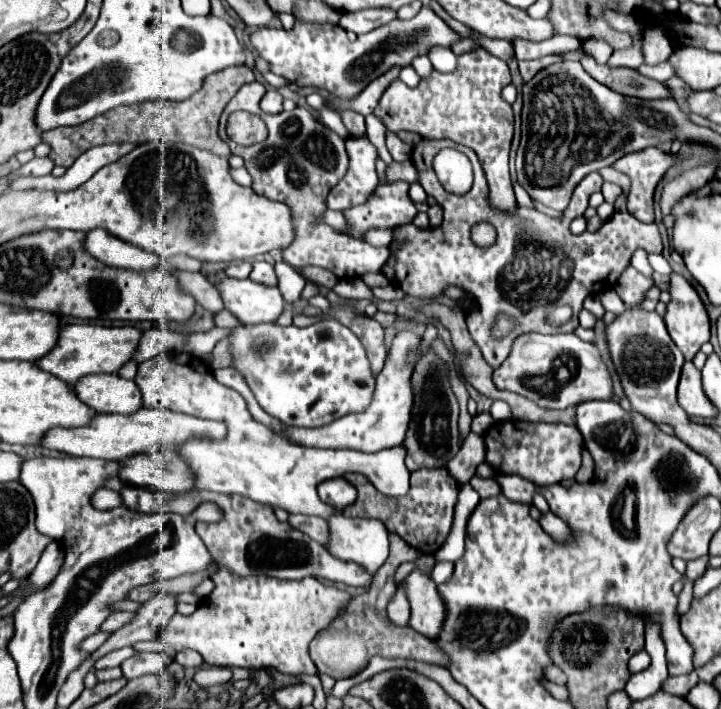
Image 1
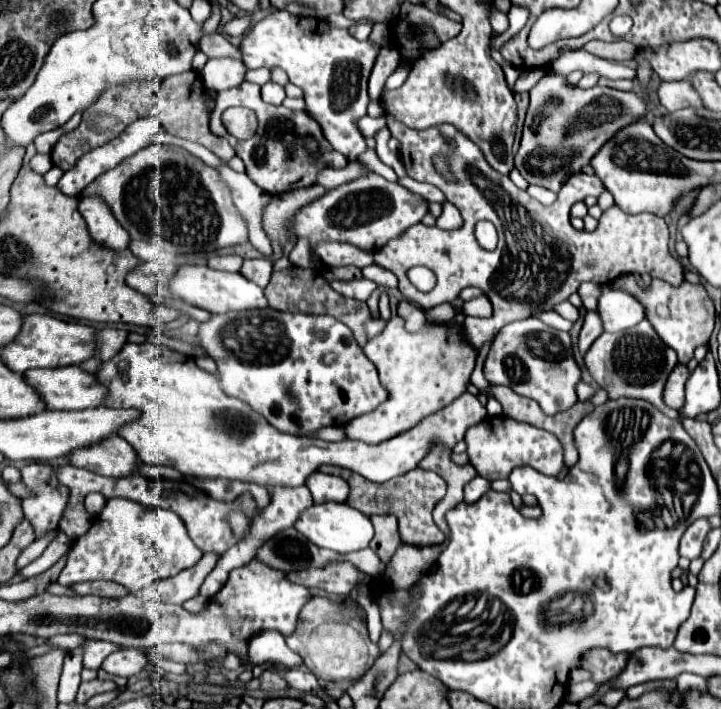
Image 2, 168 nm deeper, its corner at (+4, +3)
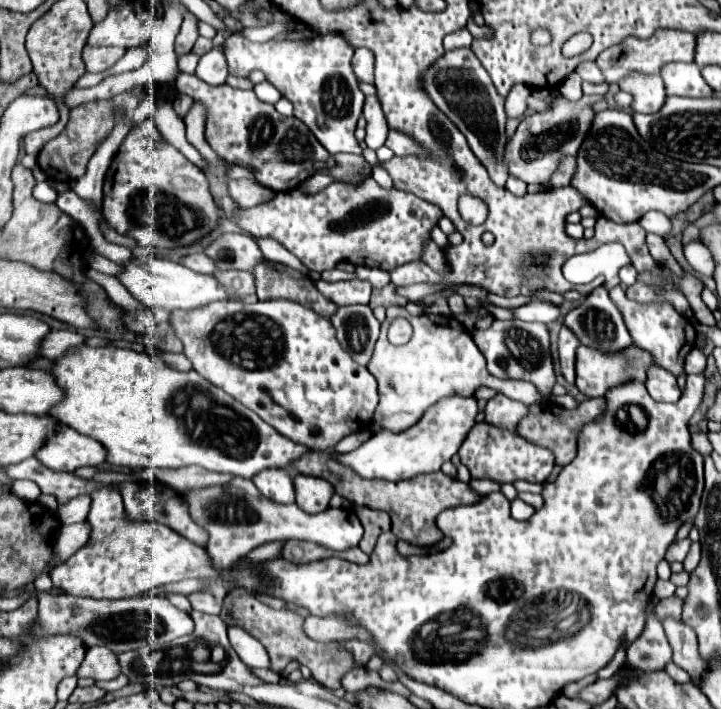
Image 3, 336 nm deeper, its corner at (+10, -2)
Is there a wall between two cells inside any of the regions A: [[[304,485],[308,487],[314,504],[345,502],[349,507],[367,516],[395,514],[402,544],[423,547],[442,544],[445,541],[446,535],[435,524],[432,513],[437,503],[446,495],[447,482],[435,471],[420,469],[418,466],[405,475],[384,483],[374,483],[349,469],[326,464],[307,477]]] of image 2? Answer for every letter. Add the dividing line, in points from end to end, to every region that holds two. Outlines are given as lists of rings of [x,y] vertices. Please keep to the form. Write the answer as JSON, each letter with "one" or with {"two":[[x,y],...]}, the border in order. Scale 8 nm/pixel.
{"A":{"two":[[320,469],[322,472],[338,475],[346,482],[348,493],[345,501]]}}

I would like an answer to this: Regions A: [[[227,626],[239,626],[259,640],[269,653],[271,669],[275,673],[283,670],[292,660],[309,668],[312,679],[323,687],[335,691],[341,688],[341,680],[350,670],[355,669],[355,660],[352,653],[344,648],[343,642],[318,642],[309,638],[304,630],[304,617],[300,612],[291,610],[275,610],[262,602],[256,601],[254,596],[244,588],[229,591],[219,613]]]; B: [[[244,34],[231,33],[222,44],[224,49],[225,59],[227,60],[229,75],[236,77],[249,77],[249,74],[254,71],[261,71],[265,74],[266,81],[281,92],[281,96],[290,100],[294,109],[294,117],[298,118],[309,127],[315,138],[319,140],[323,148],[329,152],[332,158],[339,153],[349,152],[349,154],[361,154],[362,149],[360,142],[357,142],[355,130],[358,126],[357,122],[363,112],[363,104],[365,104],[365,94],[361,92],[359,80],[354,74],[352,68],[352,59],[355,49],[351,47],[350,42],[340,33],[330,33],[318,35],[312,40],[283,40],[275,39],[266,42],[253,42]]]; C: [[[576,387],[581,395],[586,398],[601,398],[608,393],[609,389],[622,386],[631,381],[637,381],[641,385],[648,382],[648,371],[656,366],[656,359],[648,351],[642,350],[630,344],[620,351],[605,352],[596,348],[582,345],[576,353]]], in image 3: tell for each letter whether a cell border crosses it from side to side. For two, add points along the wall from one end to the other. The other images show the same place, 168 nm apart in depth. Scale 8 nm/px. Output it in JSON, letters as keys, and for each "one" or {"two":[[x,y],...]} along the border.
{"A":"one","B":"one","C":"one"}

